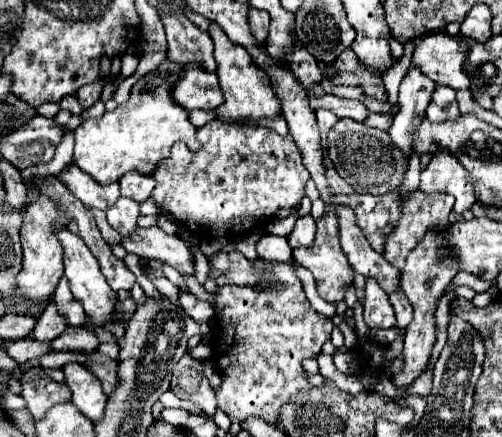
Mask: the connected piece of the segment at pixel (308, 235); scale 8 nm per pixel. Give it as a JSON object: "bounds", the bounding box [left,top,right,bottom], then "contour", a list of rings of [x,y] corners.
{"bounds":[288,215,316,249],"contour":[[[304,215],[298,217],[294,231],[288,235],[288,243],[292,249],[296,247],[308,247],[314,241],[314,233],[316,233],[316,221],[312,215]]]}

